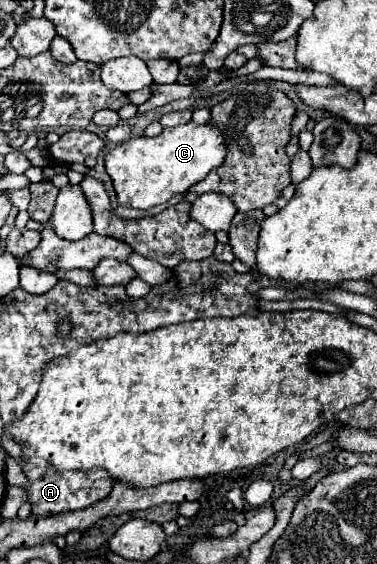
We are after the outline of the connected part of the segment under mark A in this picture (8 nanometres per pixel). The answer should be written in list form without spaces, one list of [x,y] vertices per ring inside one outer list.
[[[23,447],[23,457],[25,457],[25,475],[29,479],[27,495],[29,495],[29,503],[31,503],[31,513],[35,515],[49,515],[49,513],[63,513],[63,511],[77,511],[77,509],[85,509],[89,505],[93,505],[95,501],[101,501],[101,497],[107,497],[111,487],[113,487],[113,479],[103,471],[103,469],[91,469],[89,473],[81,473],[81,471],[55,471],[45,459],[37,457],[31,449]]]

